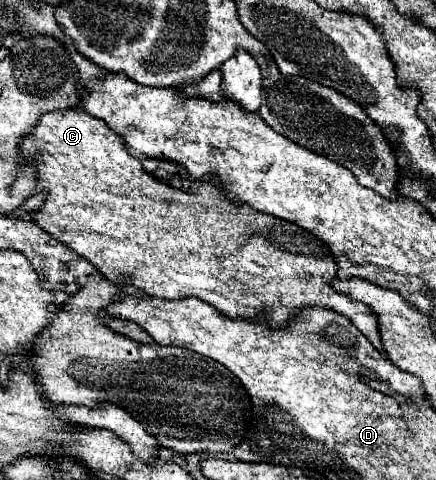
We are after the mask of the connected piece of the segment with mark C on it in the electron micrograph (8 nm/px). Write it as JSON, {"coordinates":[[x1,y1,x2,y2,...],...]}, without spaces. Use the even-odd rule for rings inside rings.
{"coordinates":[[82,108,42,114,32,134,22,138,20,154,32,158,38,182,36,190,46,192,40,210,30,214,32,220,44,232,90,260,108,280,132,284,148,296,166,300,196,296,232,320,260,318,272,328,286,328,300,310,322,306,348,318,376,350,386,354,376,314,364,302,356,302,348,294,334,290,332,282,338,278,336,258,308,230,250,206,230,202,222,184,216,182,204,182,198,192,190,194,156,180,156,176,146,174,138,158,128,154,124,140,116,132]]}

